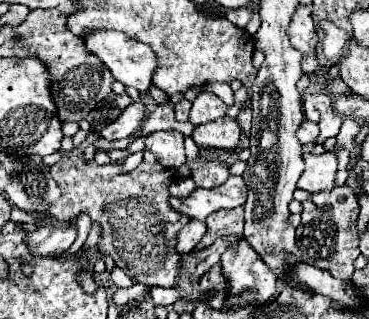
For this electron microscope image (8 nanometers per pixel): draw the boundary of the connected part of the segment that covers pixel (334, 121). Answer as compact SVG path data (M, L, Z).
M304 94L304 114L306 114L306 120L316 122L320 128L316 144L322 144L326 138L338 136L342 116L334 110L330 96L326 96L326 94Z

